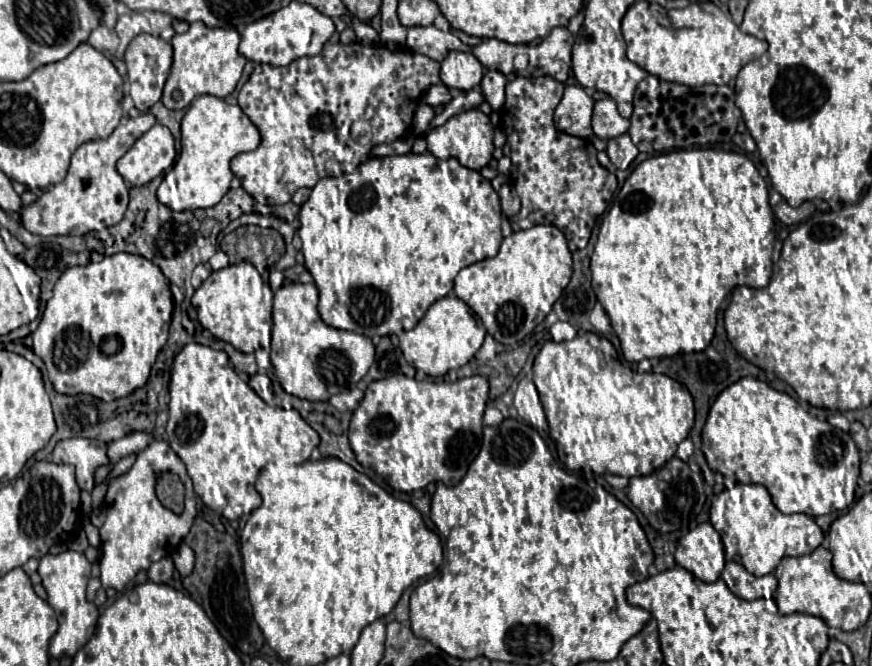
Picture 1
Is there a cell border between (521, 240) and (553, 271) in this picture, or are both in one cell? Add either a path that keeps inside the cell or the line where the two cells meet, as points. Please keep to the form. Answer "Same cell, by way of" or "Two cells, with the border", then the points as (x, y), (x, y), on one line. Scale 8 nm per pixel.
Same cell, by way of (540, 263)

